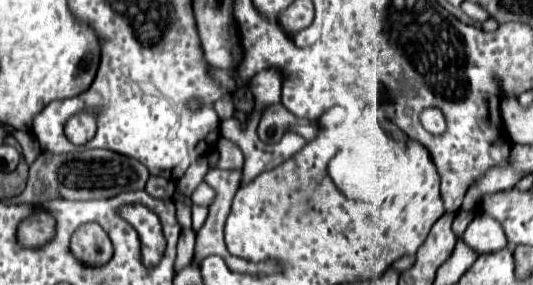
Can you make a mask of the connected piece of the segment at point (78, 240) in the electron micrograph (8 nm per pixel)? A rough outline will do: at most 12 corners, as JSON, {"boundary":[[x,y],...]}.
{"boundary":[[82,224],[70,246],[84,266],[104,266],[112,242],[100,224]]}

